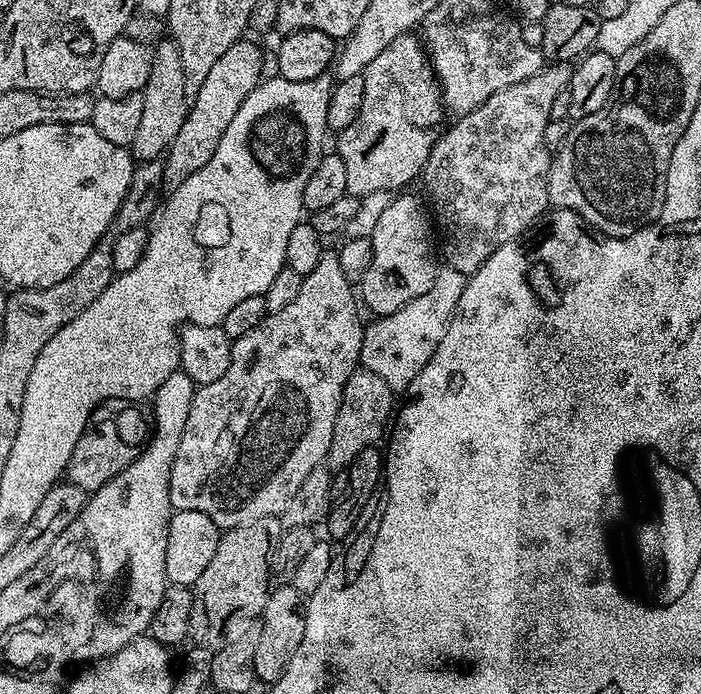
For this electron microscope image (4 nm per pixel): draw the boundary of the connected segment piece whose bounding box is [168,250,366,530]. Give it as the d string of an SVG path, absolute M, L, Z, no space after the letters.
M325 250L290 306L269 312L250 334L232 342L226 374L218 382L199 385L194 402L190 402L190 418L186 418L186 430L182 430L182 443L170 470L168 493L175 511L198 510L227 530L258 518L279 517L286 510L306 474L321 467L330 450L330 434L334 434L334 418L338 418L346 382L360 364L366 324L360 321L359 311L353 281L342 274L336 252Z

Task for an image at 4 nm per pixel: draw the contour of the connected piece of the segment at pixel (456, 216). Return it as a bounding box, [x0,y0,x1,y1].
[422,63,572,277]

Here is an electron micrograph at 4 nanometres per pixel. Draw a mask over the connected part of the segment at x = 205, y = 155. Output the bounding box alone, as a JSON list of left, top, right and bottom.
[162,38,264,190]

